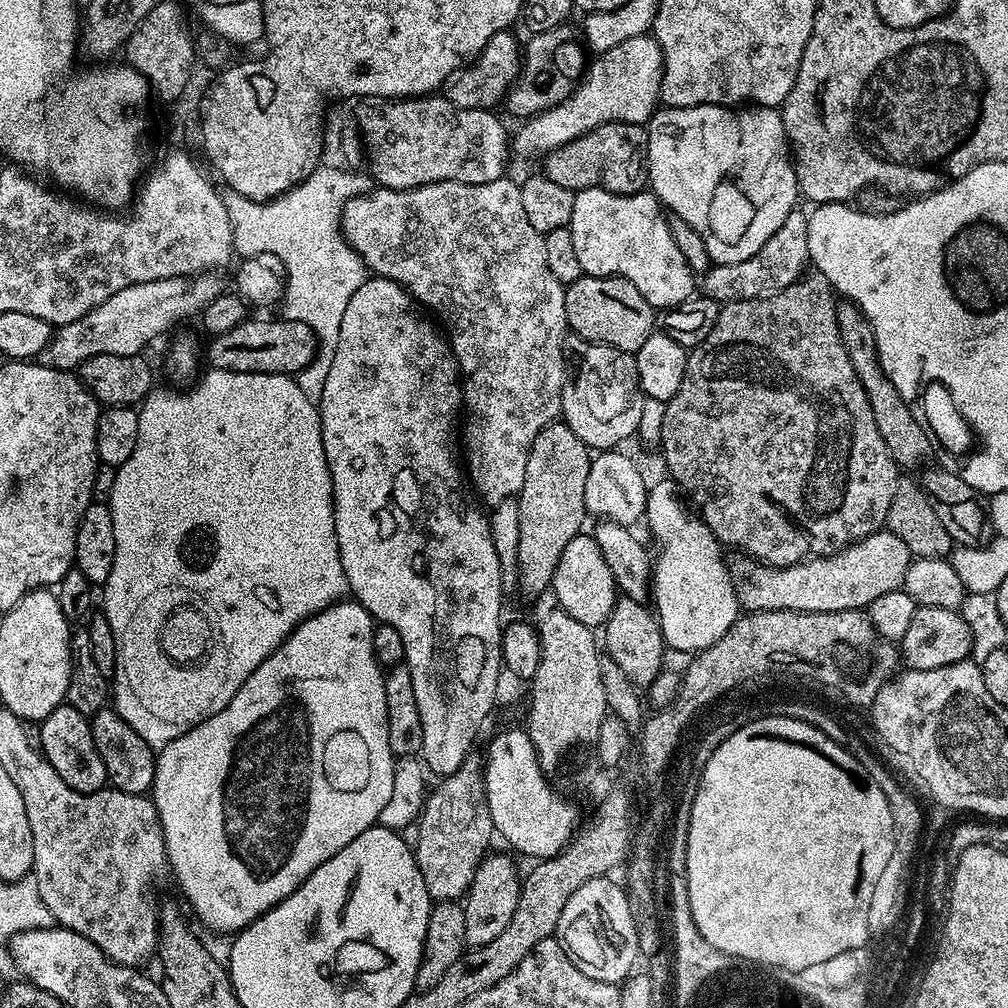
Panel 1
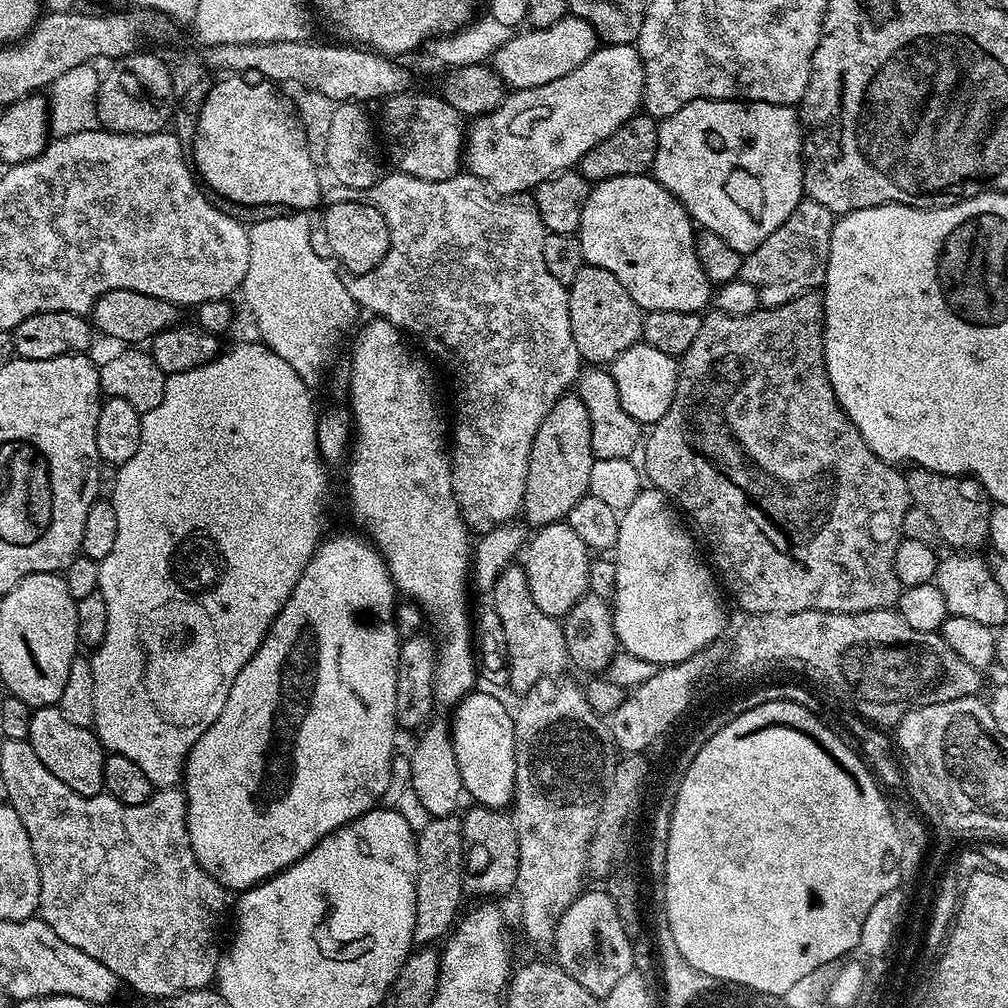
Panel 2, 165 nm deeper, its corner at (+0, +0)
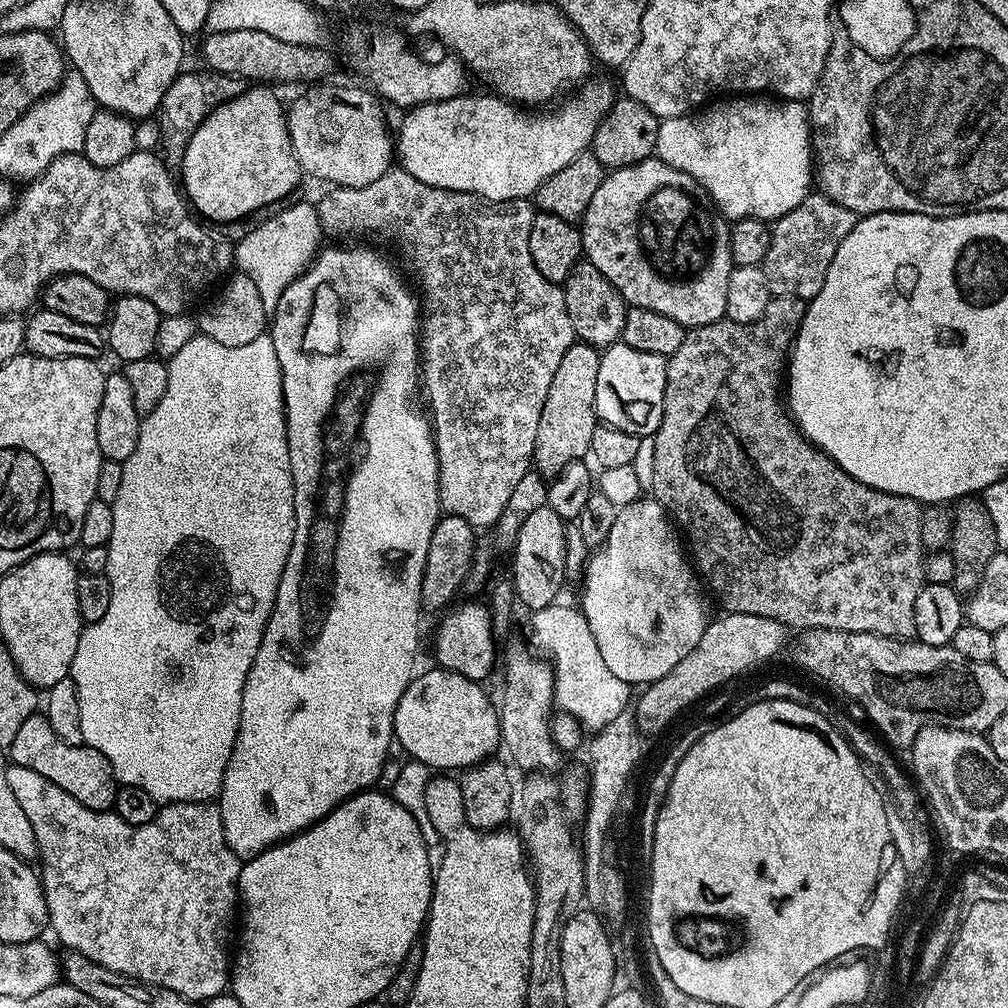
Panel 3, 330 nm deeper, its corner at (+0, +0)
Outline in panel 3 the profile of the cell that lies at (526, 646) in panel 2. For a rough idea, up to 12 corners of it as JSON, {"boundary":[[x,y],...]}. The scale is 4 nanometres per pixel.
{"boundary":[[507,639],[501,747],[525,772],[554,772],[553,672]]}

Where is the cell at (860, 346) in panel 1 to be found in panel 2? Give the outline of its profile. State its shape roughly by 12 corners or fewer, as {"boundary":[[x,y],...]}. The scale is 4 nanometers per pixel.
{"boundary":[[907,469],[913,505],[952,550],[989,543],[979,480]]}

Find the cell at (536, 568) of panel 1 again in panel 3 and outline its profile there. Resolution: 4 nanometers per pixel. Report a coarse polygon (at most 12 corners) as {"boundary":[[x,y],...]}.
{"boundary":[[573,342],[546,390],[535,471],[589,455],[600,352]]}

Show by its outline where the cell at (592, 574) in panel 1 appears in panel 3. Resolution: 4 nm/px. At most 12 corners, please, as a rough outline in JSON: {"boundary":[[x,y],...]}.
{"boundary":[[547,506],[517,530],[510,583],[528,610],[557,599],[565,521]]}

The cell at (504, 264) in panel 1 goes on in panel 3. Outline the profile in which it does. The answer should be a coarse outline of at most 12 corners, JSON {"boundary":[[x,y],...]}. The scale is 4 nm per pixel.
{"boundary":[[400,166],[316,204],[420,279],[440,506],[491,529],[574,342],[533,205]]}

